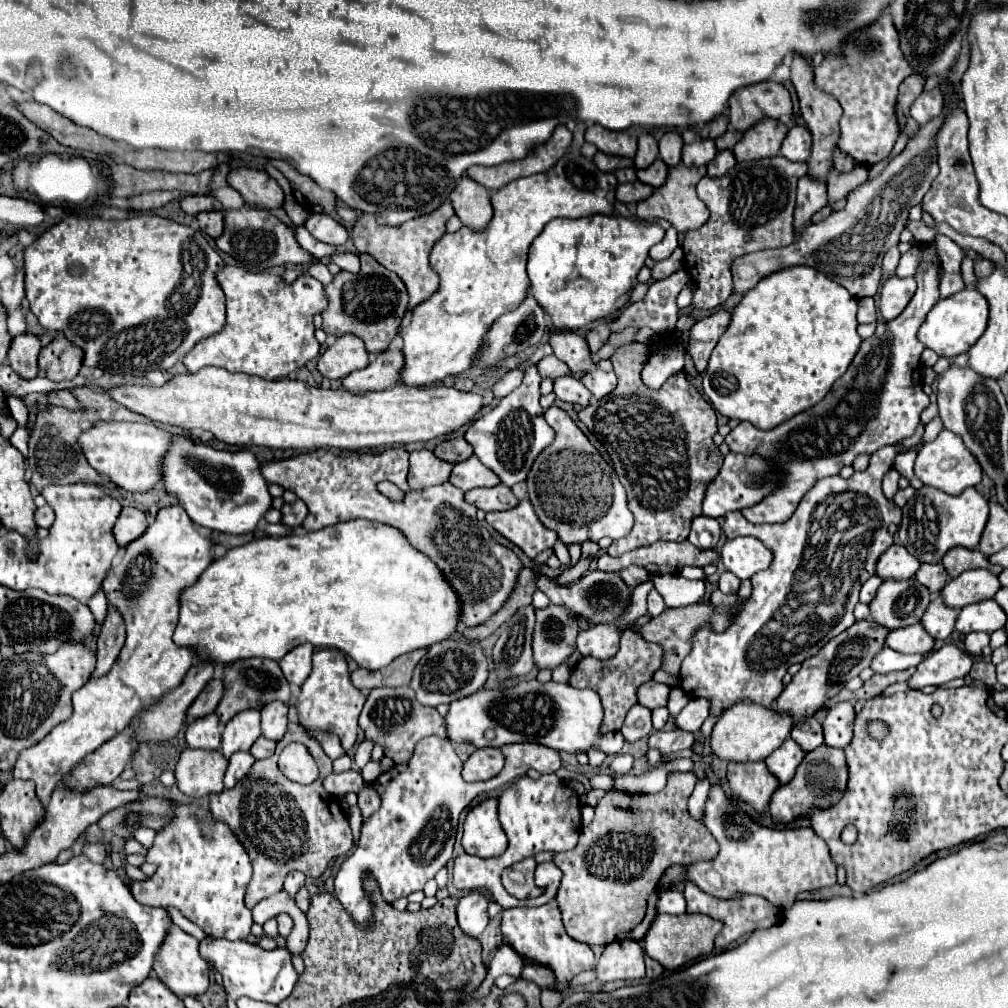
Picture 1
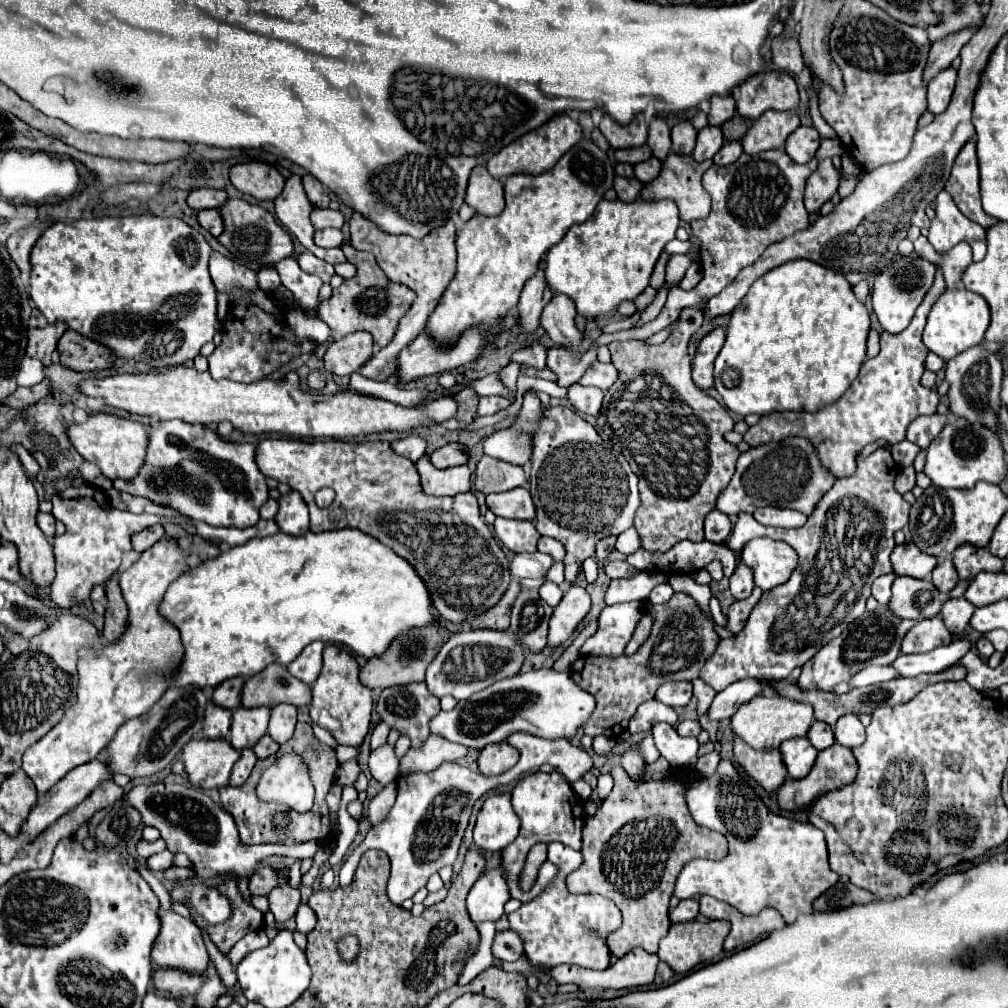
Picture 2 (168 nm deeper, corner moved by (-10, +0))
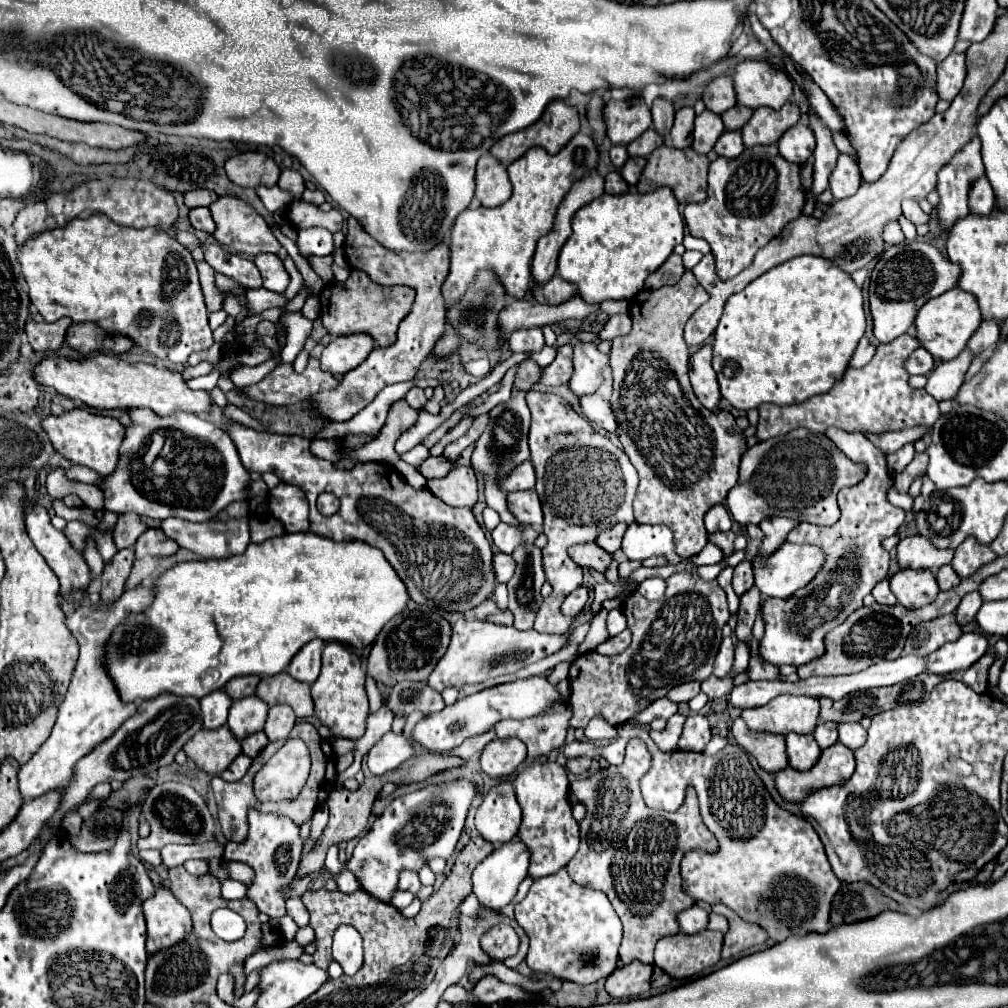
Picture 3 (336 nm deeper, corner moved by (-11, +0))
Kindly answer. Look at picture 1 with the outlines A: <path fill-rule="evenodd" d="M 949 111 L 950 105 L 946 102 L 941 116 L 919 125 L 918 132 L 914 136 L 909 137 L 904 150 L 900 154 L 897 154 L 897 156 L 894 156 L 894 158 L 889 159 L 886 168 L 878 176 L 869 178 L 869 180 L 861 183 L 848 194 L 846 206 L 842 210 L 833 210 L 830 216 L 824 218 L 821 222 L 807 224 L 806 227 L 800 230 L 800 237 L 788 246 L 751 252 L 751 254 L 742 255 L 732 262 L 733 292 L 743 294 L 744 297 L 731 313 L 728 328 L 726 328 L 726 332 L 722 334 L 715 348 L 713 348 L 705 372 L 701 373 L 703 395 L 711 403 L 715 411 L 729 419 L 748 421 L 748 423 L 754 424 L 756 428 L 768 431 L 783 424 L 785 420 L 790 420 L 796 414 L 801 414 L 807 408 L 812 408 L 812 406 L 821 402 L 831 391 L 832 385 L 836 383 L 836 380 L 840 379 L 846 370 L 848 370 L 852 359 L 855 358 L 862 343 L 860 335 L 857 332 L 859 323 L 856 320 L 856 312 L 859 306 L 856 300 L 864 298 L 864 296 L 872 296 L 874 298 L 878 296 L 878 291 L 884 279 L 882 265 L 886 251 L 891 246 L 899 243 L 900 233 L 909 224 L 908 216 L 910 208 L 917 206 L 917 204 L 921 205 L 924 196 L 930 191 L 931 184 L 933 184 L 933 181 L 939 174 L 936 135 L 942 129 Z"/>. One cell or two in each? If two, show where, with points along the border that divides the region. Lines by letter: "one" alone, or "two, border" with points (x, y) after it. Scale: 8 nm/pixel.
A: two, border (743, 294), (772, 271), (792, 265), (807, 265), (839, 283), (856, 299)

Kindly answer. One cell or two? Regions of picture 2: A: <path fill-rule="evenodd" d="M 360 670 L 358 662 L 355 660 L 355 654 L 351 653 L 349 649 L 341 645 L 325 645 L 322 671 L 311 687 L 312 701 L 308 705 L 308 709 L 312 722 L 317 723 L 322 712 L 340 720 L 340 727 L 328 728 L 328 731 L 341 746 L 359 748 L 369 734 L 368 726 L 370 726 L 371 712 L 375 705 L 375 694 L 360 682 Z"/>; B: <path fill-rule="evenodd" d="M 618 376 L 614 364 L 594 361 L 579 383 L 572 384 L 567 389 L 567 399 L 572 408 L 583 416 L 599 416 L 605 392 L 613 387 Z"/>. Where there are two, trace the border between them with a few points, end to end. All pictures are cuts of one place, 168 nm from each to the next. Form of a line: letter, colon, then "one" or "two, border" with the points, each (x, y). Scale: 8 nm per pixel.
A: one
B: two, border (579, 383), (595, 386), (604, 393)

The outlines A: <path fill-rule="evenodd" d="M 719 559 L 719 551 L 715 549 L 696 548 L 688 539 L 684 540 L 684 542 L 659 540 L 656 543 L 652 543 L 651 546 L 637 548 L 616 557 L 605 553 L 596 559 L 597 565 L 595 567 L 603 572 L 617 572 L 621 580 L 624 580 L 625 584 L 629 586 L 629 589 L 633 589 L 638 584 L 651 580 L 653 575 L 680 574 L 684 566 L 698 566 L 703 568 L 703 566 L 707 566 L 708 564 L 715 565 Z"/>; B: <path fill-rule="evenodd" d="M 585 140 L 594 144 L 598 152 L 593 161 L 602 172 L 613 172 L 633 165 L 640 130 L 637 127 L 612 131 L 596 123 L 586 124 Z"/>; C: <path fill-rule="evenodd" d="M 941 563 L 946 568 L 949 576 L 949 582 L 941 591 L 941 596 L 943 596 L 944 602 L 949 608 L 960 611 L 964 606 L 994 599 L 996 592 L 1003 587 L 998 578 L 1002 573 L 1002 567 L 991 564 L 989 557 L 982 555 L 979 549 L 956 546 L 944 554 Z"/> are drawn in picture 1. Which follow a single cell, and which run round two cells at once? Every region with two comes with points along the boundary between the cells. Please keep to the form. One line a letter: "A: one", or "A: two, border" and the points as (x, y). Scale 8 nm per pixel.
A: two, border (617, 572), (622, 567), (635, 564), (643, 567), (652, 575)
B: two, border (598, 151), (626, 156), (632, 159)
C: two, border (997, 576), (986, 568), (970, 568), (949, 579)

